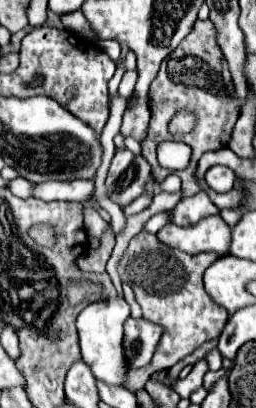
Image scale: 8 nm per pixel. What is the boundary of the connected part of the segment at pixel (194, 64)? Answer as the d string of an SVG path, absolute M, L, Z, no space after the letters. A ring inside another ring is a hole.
M197 20L193 30L189 32L189 36L169 54L169 58L163 60L161 70L149 90L149 98L151 98L149 108L153 114L151 114L147 136L145 136L145 140L141 140L141 154L149 160L157 184L161 184L169 174L169 172L165 172L165 168L161 168L157 164L155 148L159 142L183 140L185 144L189 144L193 150L189 166L193 166L193 168L197 166L197 160L201 158L203 152L219 150L219 148L228 146L233 126L239 118L237 100L229 98L231 92L233 92L233 80L231 80L231 72L227 68L227 60L223 58L223 52L219 50L219 46L215 42L215 26L211 24L211 20ZM181 108L189 108L189 112L197 112L197 124L195 124L193 132L173 136L167 130L167 126L169 126L169 120Z

